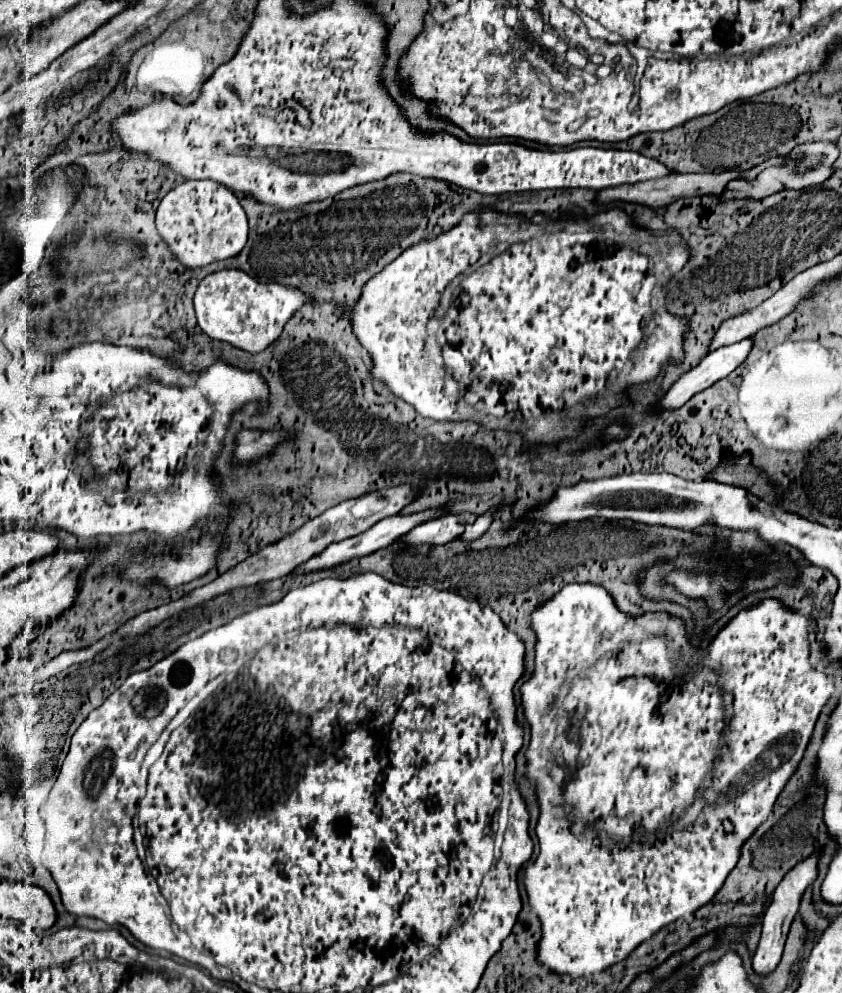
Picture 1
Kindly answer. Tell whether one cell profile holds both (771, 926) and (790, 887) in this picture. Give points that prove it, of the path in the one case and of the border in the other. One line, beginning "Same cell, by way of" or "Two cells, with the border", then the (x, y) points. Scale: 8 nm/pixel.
Same cell, by way of (784, 907)

